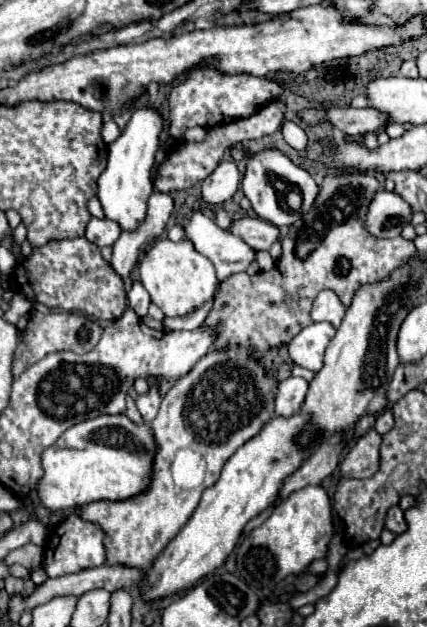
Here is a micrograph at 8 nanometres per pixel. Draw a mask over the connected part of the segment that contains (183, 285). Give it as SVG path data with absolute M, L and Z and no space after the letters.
M168 239L156 241L140 261L140 281L152 297L152 303L158 305L166 317L182 317L200 309L206 301L214 299L218 291L218 277L214 265L194 251L192 243L182 239L172 243Z

